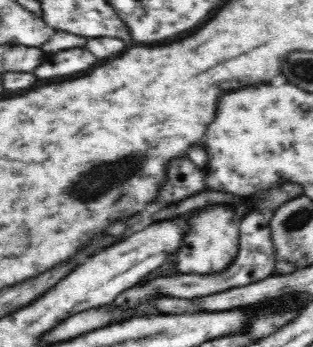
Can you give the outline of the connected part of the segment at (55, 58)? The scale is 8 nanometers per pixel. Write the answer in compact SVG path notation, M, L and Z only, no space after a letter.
M69 48L65 52L49 54L49 58L35 70L37 78L49 80L57 76L73 76L79 72L87 72L97 64L97 58L83 48Z

